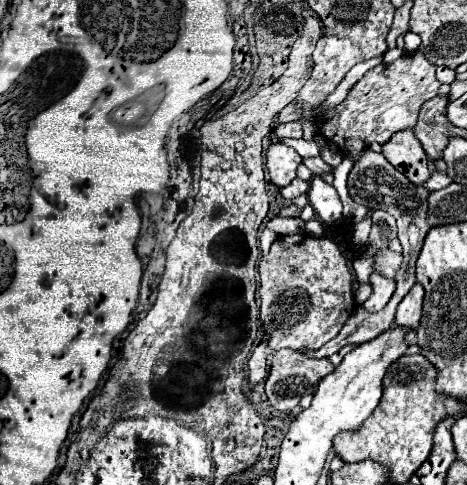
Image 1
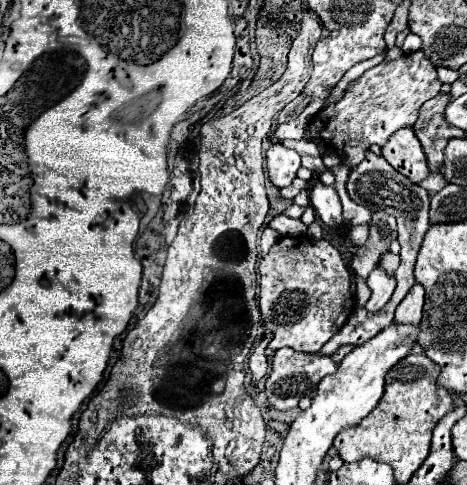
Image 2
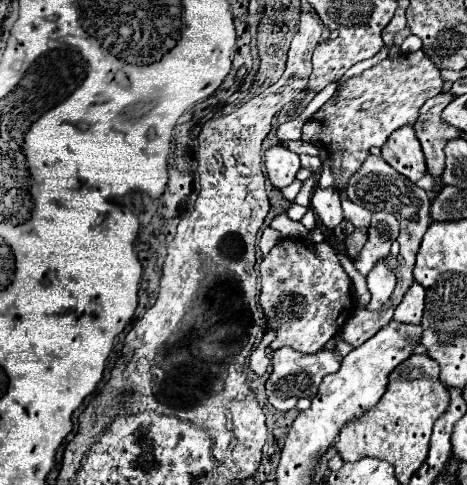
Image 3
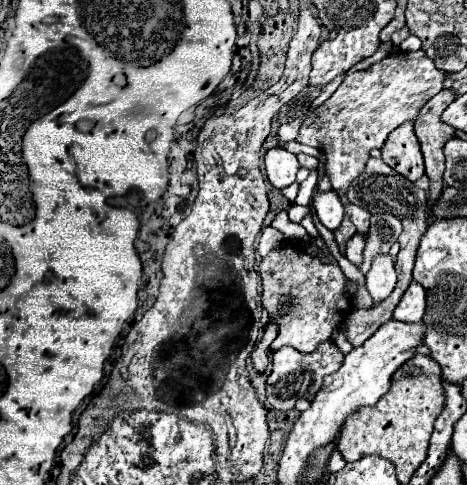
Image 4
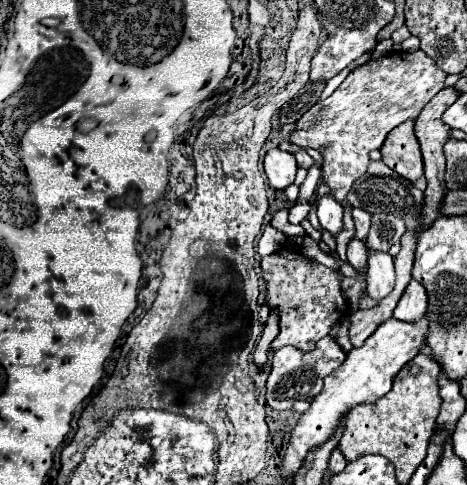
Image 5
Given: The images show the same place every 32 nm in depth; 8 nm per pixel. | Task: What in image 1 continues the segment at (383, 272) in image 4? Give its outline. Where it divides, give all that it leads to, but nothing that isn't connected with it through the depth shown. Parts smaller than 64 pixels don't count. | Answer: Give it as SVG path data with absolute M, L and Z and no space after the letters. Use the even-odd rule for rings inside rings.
M372 272L368 284L372 286L372 296L364 302L364 308L370 310L370 312L382 310L388 304L388 300L392 298L396 282L388 280L386 276L380 276L380 272Z

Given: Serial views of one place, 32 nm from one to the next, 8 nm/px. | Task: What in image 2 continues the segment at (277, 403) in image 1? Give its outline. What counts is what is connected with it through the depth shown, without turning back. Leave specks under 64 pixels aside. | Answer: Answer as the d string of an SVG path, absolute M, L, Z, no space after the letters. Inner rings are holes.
M280 348L274 352L272 358L272 374L266 380L266 396L268 402L276 408L276 410L290 410L294 406L298 406L298 400L302 396L314 396L316 384L320 384L320 380L332 372L336 372L338 364L334 362L332 356L324 356L324 354L304 354L304 352L296 352L292 348Z

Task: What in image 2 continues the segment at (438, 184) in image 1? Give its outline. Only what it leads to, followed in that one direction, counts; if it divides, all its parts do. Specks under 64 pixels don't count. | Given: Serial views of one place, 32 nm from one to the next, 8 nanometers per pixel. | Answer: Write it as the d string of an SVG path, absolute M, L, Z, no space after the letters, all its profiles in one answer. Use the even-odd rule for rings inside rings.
M441 172L430 173L428 177L419 183L419 185L425 188L430 194L440 191L447 184L448 182L446 182Z

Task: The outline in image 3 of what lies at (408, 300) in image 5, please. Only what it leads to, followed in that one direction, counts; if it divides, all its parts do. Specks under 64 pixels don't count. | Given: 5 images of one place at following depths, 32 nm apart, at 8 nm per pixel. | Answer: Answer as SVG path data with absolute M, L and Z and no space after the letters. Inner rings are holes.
M412 284L404 294L402 302L394 310L394 320L406 324L420 324L424 312L424 288L420 284Z

